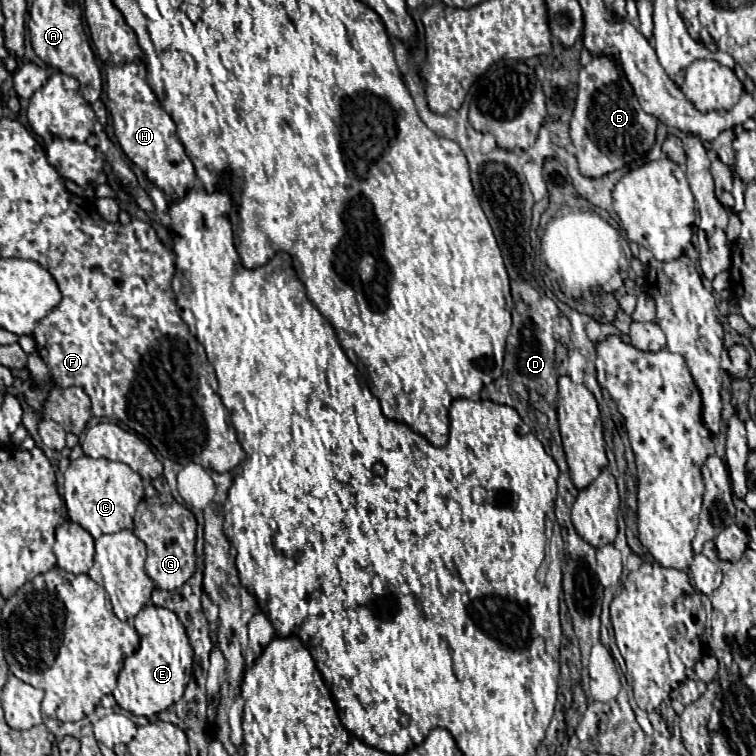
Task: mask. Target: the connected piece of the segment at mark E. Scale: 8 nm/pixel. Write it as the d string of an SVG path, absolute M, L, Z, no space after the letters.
M148 605L134 617L134 627L140 635L140 649L124 661L124 669L118 675L114 697L122 709L134 715L154 717L182 697L186 683L192 675L194 651L188 643L184 625L170 609Z

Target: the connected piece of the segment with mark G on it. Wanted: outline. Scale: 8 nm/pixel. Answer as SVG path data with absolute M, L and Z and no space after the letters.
M172 495L144 499L134 515L134 533L146 543L146 573L158 589L174 591L196 573L196 517Z

